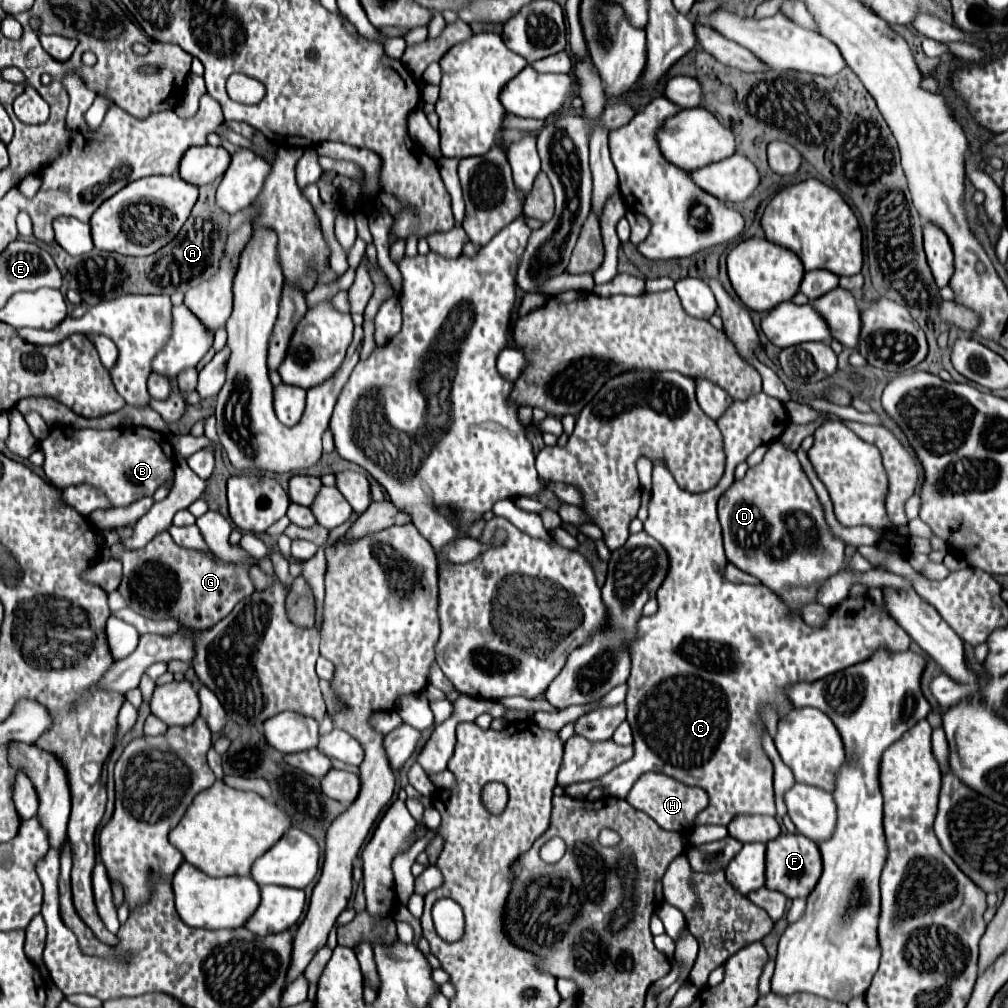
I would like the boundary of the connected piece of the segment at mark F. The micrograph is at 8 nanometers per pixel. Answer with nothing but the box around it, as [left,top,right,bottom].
[766,833,822,899]

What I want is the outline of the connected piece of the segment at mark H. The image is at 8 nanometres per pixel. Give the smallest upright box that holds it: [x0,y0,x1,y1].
[626,773,708,833]

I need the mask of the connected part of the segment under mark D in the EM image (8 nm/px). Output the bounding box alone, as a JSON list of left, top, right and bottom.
[718,439,846,617]

